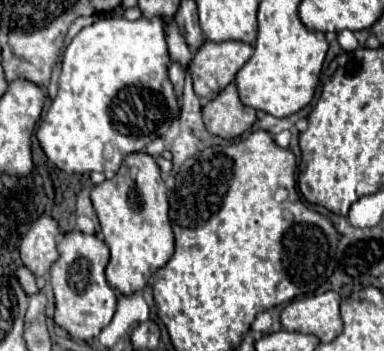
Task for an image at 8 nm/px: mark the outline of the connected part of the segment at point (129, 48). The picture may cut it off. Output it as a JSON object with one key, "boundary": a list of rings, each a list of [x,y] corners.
{"boundary":[[[106,17],[84,27],[64,53],[58,95],[36,133],[46,157],[64,173],[118,171],[126,155],[140,153],[150,141],[162,137],[170,123],[180,117],[180,103],[168,79],[170,63],[160,17],[140,17],[136,21]]]}

